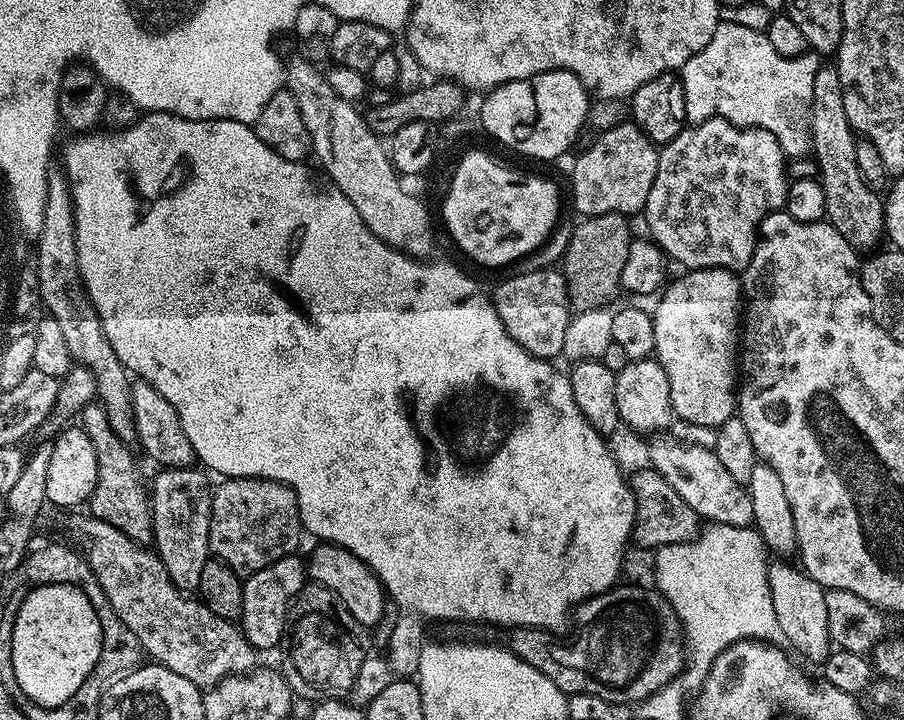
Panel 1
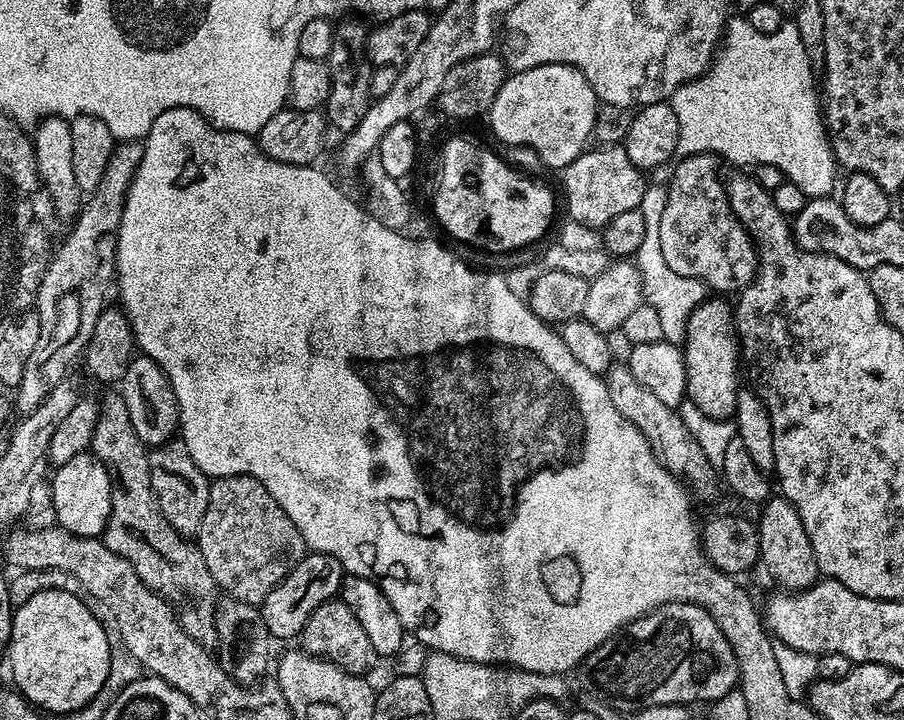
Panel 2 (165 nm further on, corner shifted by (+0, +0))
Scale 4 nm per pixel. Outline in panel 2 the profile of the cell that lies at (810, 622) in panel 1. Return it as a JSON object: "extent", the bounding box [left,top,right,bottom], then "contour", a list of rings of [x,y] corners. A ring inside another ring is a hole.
{"extent":[758,494,818,594],"contour":[[[776,494],[764,501],[762,511],[764,511],[764,513],[761,514],[760,520],[758,519],[762,568],[764,564],[765,570],[784,587],[781,589],[787,590],[792,594],[803,592],[805,588],[816,583],[818,579],[818,569],[816,559],[814,558],[812,543],[808,537],[808,531],[806,530],[806,526],[802,526],[802,518],[798,518],[798,510],[785,496]]]}

